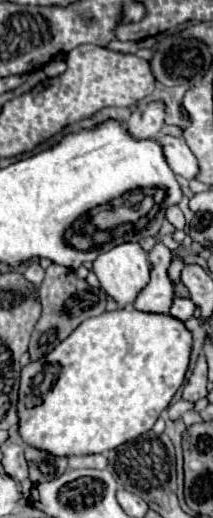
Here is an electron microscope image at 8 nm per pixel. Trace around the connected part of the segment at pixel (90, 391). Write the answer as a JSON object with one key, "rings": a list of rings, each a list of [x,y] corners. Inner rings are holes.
{"rings":[[[125,308],[85,320],[85,324],[79,324],[47,356],[23,368],[17,402],[19,436],[25,444],[63,458],[109,452],[153,428],[159,414],[183,384],[189,356],[191,334],[185,324],[171,316],[153,316]]]}

